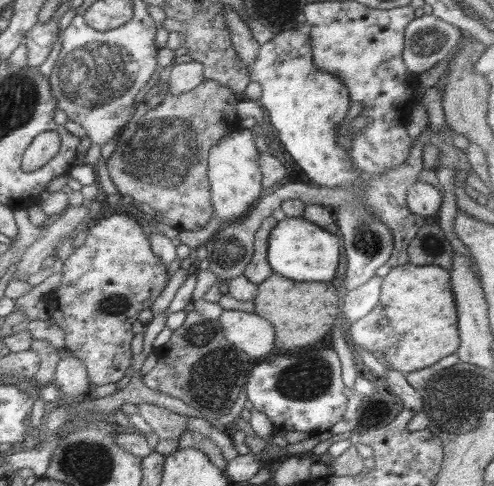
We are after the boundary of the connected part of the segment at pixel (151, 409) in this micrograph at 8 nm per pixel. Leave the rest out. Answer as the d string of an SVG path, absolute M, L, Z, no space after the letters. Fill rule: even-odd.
M138 403L135 405L138 407L138 413L159 436L159 442L154 450L166 456L180 447L178 441L180 435L187 429L189 417L176 414L155 404Z

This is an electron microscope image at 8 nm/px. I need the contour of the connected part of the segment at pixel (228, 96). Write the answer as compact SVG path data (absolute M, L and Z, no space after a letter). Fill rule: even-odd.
M204 79L196 88L179 95L169 91L169 82L152 85L132 118L122 128L116 149L107 159L110 178L118 193L129 199L138 210L150 215L154 221L182 230L198 231L214 215L211 202L211 185L208 177L209 150L224 135L241 127L236 115L238 93L219 82Z

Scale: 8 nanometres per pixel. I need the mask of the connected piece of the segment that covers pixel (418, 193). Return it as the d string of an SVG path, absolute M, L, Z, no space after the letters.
M416 181L407 193L407 206L417 216L434 220L442 206L444 196L434 186Z

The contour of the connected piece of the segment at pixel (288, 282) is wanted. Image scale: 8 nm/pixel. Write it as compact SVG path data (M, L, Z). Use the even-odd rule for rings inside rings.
M272 273L258 288L253 300L255 313L276 328L276 348L284 348L286 352L302 350L322 342L330 332L338 312L338 294L331 282L298 282Z

